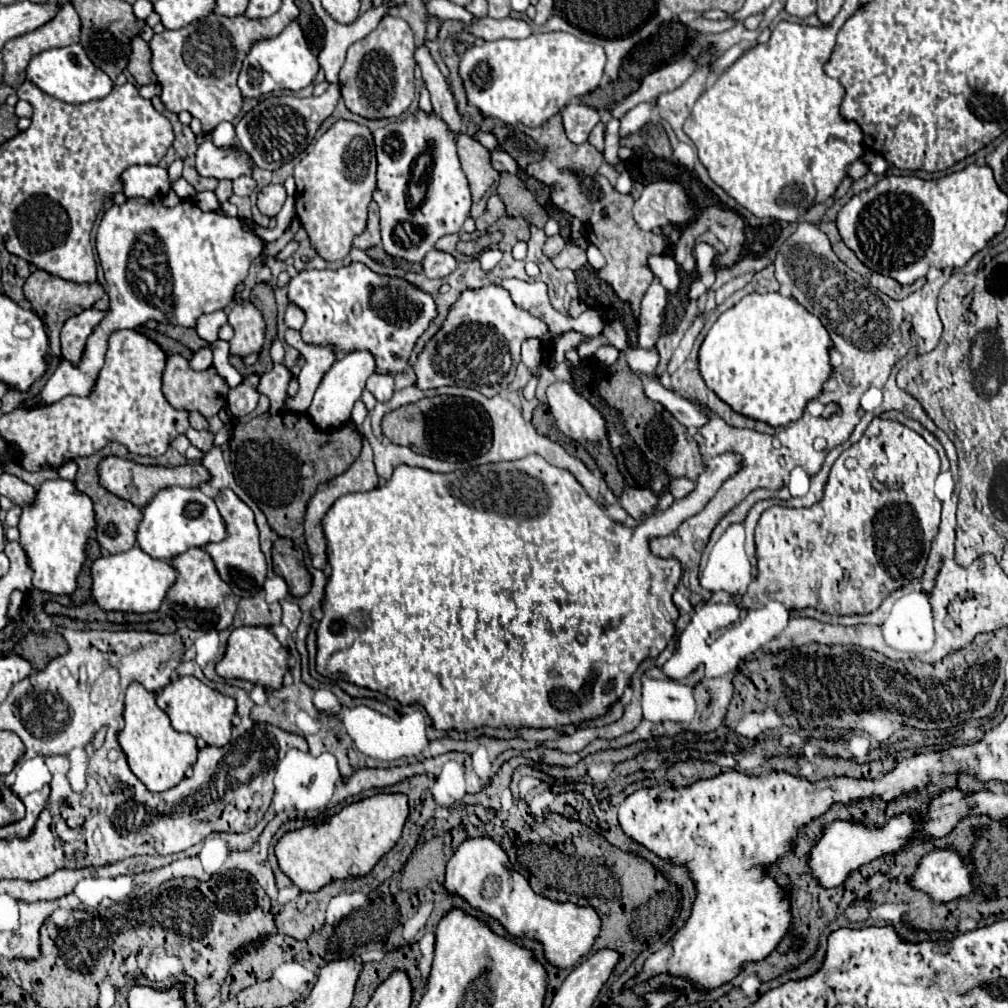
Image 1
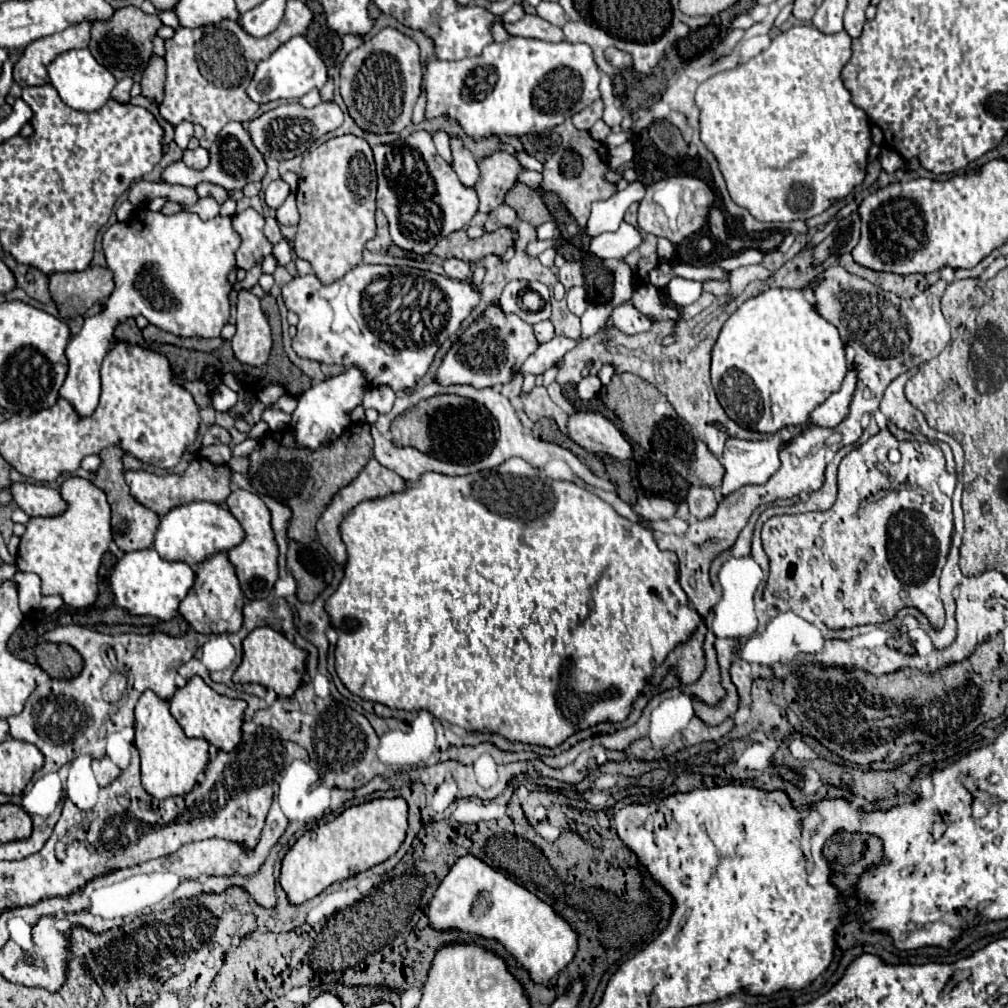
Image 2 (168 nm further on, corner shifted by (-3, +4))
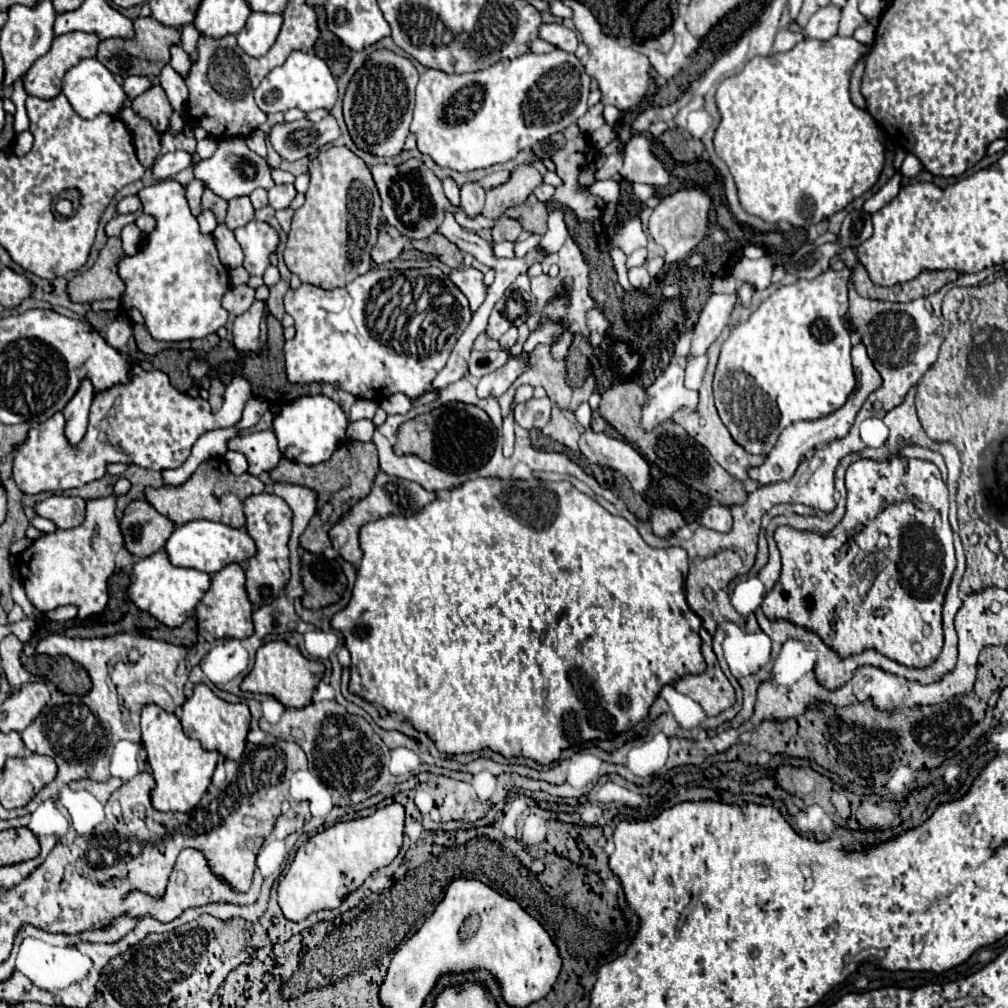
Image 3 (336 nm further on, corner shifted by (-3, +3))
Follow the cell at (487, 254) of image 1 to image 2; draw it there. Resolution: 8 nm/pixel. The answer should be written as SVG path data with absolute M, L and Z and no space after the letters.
M359 264L353 270L349 270L341 280L329 286L323 286L313 274L303 278L295 276L281 290L285 306L299 316L297 334L291 340L291 346L301 358L309 358L321 364L339 364L343 368L351 368L351 366L359 368L365 380L369 382L369 386L389 386L395 392L411 390L429 370L441 344L453 332L459 330L461 322L479 304L481 300L479 286L483 282L483 274L485 270L477 266L471 282L457 284L455 280L435 272L423 272L411 268L409 274L409 268Z

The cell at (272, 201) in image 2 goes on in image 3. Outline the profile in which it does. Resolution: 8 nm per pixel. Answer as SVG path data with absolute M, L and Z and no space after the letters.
M291 183L275 185L275 187L269 189L269 205L273 209L287 209L295 195L297 195L297 191L295 191L295 187Z

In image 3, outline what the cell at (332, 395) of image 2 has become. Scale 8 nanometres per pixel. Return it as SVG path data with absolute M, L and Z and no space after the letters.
M325 395L299 397L293 403L283 405L281 415L273 419L273 431L275 431L277 439L279 439L281 453L291 461L301 461L301 463L307 463L307 465L317 465L317 463L327 461L331 457L331 453L347 439L347 435L345 435L347 425L349 425L349 419L347 419L347 413L343 411L343 407L339 403L335 403L333 399L325 397Z

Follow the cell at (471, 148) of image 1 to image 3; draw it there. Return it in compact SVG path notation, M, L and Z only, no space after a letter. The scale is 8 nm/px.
M527 163L519 165L517 169L511 171L509 179L503 185L491 187L487 191L483 217L487 217L487 219L501 217L507 207L521 205L527 199L527 195L535 189L535 185L541 185L541 183L543 183L541 173L535 167L531 167Z

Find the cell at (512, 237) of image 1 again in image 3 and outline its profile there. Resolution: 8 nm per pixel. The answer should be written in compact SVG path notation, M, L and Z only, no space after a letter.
M435 233L435 237L429 237L427 241L413 241L413 247L423 251L423 253L429 253L429 255L435 255L441 263L453 267L453 269L461 269L463 267L463 253L461 249L447 241L443 235Z

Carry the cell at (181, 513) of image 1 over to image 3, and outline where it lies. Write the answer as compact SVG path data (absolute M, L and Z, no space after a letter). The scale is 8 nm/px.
M199 519L199 521L187 521L183 525L175 525L171 537L165 543L165 551L173 565L191 567L191 569L205 571L211 575L211 573L217 573L227 563L247 561L255 553L255 543L243 527L235 529L235 527L229 527L219 521Z

